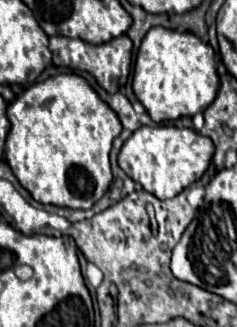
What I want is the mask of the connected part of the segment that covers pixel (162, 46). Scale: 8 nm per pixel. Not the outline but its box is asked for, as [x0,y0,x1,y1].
[132,26,218,122]

